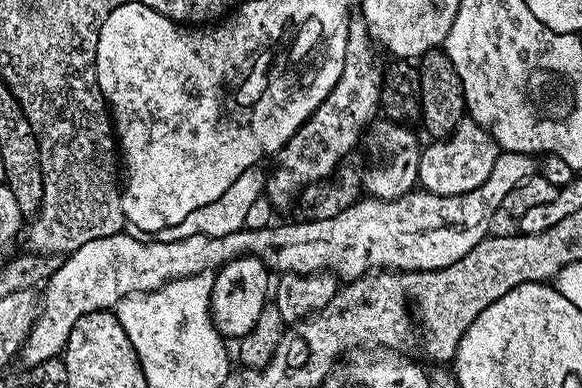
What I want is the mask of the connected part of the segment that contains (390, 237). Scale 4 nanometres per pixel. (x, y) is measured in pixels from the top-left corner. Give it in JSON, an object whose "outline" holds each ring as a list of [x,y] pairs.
{"outline":[[[501,151],[495,161],[495,169],[491,169],[491,177],[487,177],[487,181],[483,181],[483,185],[479,185],[479,189],[471,189],[471,193],[459,193],[458,195],[436,195],[424,189],[414,189],[408,195],[404,195],[399,199],[374,199],[372,197],[365,197],[345,211],[339,213],[338,216],[331,217],[329,220],[315,220],[300,221],[301,223],[285,223],[282,227],[278,225],[270,225],[267,227],[259,227],[256,229],[230,229],[226,230],[219,236],[197,235],[187,237],[185,240],[171,241],[170,243],[159,243],[150,241],[150,243],[140,243],[136,239],[136,234],[128,235],[122,233],[119,235],[112,235],[111,237],[99,237],[95,241],[87,241],[87,245],[83,245],[78,251],[66,254],[64,256],[62,265],[56,273],[48,279],[44,284],[43,302],[40,304],[40,311],[37,315],[37,320],[34,321],[33,327],[30,329],[25,343],[22,345],[19,352],[19,359],[25,367],[34,367],[48,359],[56,359],[62,354],[67,345],[67,341],[71,337],[71,329],[75,329],[75,321],[79,321],[79,317],[83,317],[87,313],[95,313],[96,311],[107,311],[116,308],[117,302],[120,299],[126,299],[128,295],[136,295],[146,291],[157,291],[164,283],[171,282],[172,279],[186,279],[192,275],[204,275],[206,273],[216,272],[218,269],[230,263],[232,259],[239,259],[242,256],[253,256],[259,261],[263,261],[265,266],[273,273],[292,273],[294,275],[316,275],[318,272],[330,272],[337,276],[341,281],[352,281],[361,278],[362,275],[376,273],[382,269],[386,271],[434,271],[435,269],[443,269],[455,265],[455,261],[459,261],[463,257],[467,257],[467,253],[471,253],[471,249],[475,249],[475,245],[479,245],[479,241],[483,241],[490,234],[491,228],[489,226],[493,223],[493,214],[498,214],[501,211],[503,201],[507,197],[507,193],[511,193],[511,189],[515,189],[520,185],[524,179],[529,179],[535,174],[538,174],[539,167],[537,167],[536,158],[527,153],[519,153],[518,151]]]}

